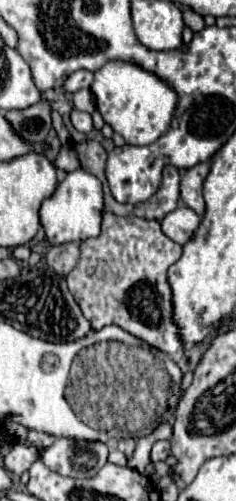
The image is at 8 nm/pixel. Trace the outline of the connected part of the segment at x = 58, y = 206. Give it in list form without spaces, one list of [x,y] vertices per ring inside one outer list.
[[[76,169],[72,173],[66,173],[66,179],[58,183],[56,191],[48,199],[44,199],[44,203],[40,205],[38,217],[48,243],[62,245],[70,241],[84,241],[88,237],[98,237],[102,209],[104,209],[104,199],[102,199],[100,181],[94,175],[88,175],[86,171]]]

